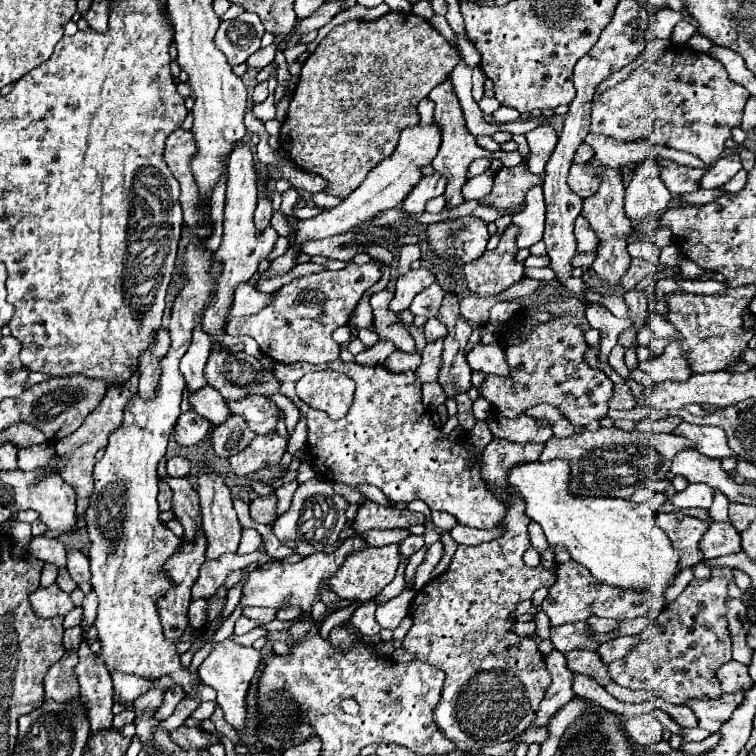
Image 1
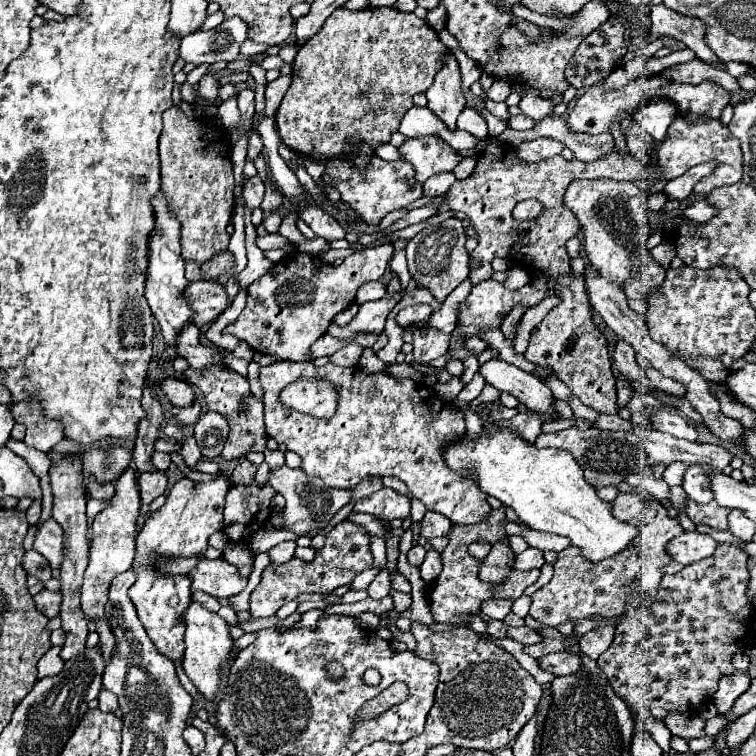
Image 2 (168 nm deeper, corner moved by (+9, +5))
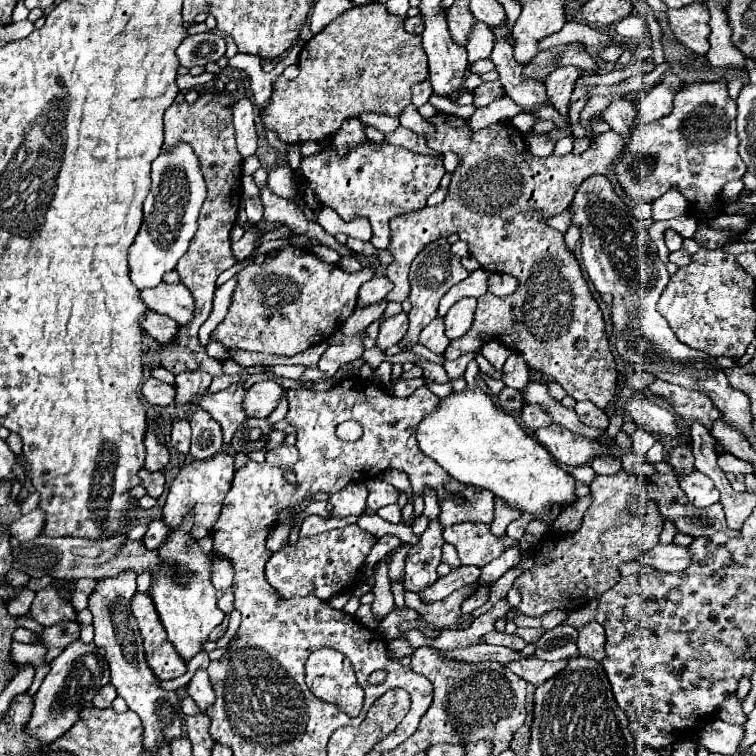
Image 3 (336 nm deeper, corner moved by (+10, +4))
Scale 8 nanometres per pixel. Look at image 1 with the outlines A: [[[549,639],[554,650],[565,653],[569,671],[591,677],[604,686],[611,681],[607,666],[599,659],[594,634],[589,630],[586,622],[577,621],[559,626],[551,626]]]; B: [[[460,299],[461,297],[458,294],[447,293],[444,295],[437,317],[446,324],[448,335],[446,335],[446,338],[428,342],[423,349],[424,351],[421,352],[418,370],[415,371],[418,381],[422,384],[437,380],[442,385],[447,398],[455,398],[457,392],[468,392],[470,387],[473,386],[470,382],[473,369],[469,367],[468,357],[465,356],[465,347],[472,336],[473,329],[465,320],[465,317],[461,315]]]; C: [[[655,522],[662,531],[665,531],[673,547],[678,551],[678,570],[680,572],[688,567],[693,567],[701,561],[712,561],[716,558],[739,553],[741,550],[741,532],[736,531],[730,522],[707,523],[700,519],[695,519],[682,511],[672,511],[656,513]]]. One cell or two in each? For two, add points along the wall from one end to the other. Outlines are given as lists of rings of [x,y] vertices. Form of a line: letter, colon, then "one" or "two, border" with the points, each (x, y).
A: two, border (595, 651), (588, 648), (574, 648), (565, 653)
B: two, border (445, 338), (441, 354), (442, 362), (437, 380)
C: two, border (709, 524), (697, 545), (703, 560)

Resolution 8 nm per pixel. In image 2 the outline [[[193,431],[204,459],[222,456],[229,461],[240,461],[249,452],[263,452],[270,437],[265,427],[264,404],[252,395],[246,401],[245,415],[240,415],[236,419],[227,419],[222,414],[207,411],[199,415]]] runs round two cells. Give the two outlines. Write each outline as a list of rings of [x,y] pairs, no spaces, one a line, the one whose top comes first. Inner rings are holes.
[[[254,396],[246,401],[246,413],[236,419],[228,419],[230,424],[227,443],[221,451],[225,460],[240,461],[249,452],[263,452],[267,448],[269,434],[265,427],[264,404]]]
[[[207,411],[199,415],[193,431],[204,459],[217,458],[227,443],[230,424],[222,414]]]

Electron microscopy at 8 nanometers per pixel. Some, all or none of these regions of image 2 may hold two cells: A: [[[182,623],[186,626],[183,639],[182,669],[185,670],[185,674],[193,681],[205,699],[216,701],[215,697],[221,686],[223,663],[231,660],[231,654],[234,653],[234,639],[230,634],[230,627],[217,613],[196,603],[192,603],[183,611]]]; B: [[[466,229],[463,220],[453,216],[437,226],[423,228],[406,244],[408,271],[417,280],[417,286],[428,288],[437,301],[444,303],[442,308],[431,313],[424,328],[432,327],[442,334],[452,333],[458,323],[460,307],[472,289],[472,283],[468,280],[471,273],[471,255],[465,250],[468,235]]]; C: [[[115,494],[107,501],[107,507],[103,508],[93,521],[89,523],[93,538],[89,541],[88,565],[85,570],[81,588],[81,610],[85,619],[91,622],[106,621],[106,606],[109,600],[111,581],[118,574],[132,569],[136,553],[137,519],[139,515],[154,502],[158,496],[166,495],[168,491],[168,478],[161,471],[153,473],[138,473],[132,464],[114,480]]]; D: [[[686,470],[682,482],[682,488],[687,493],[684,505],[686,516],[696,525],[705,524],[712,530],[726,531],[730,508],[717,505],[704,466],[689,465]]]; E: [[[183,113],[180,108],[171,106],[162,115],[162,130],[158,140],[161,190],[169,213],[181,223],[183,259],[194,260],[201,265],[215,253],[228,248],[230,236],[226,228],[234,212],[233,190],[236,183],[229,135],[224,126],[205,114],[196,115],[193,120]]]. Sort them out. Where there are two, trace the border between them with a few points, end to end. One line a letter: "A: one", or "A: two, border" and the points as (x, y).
A: one
B: two, border (467, 279), (454, 290), (444, 302)
C: two, border (139, 474), (137, 476), (137, 486), (139, 488), (141, 505), (144, 508)
D: two, border (686, 497), (701, 504), (713, 499)
E: one

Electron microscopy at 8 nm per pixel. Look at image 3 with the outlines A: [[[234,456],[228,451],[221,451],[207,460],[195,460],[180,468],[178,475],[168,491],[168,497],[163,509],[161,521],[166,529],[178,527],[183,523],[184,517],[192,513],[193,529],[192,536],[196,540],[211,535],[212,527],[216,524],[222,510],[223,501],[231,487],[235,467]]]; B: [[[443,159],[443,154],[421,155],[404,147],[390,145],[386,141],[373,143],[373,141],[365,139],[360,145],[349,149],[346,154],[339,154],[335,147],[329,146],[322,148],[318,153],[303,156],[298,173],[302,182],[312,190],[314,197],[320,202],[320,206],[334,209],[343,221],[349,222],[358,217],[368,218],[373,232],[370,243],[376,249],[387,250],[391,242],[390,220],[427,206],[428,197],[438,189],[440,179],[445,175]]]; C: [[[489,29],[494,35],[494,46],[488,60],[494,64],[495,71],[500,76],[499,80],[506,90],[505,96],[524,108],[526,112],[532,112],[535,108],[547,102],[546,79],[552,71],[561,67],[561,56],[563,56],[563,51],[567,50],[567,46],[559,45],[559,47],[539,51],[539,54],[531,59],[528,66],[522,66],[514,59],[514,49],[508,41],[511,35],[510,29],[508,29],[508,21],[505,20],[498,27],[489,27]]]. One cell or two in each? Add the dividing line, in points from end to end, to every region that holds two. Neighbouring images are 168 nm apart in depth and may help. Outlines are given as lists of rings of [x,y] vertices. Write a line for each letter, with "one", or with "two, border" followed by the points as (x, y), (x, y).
A: one
B: one
C: two, border (524, 66), (521, 71), (521, 76), (524, 79), (533, 79), (544, 84)

